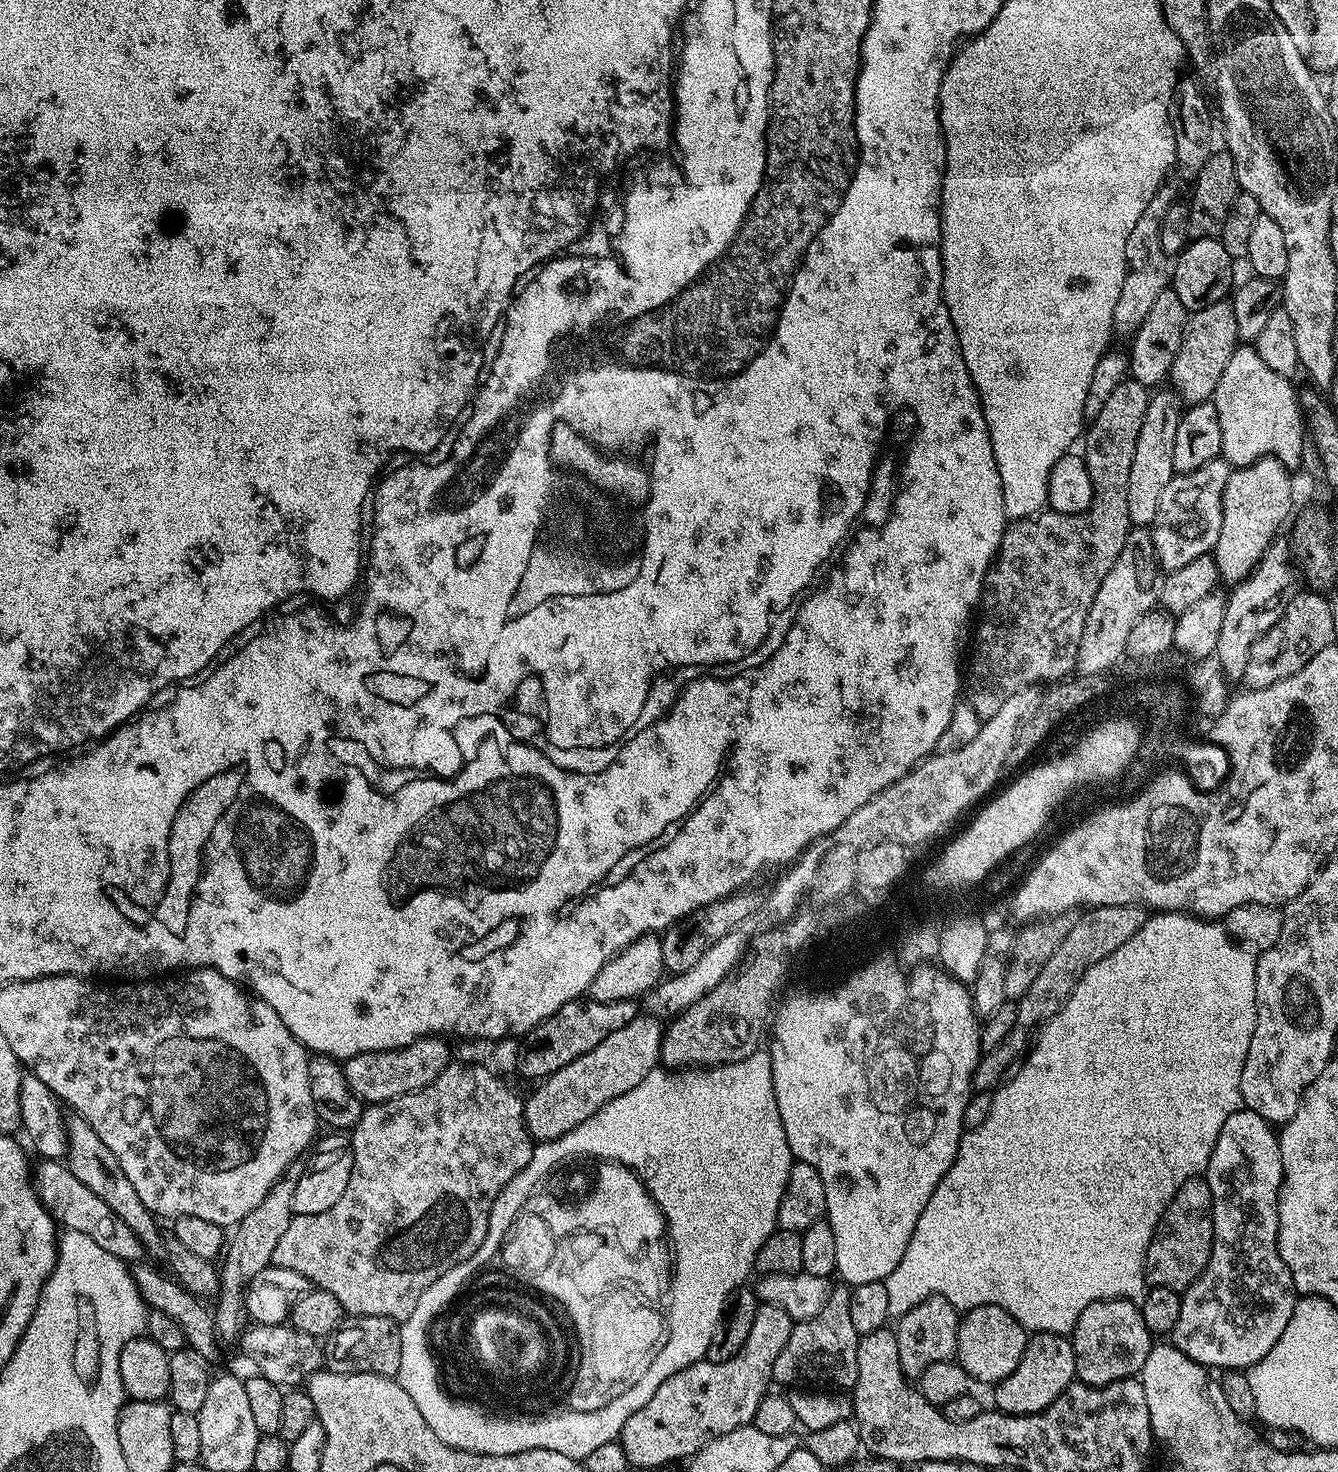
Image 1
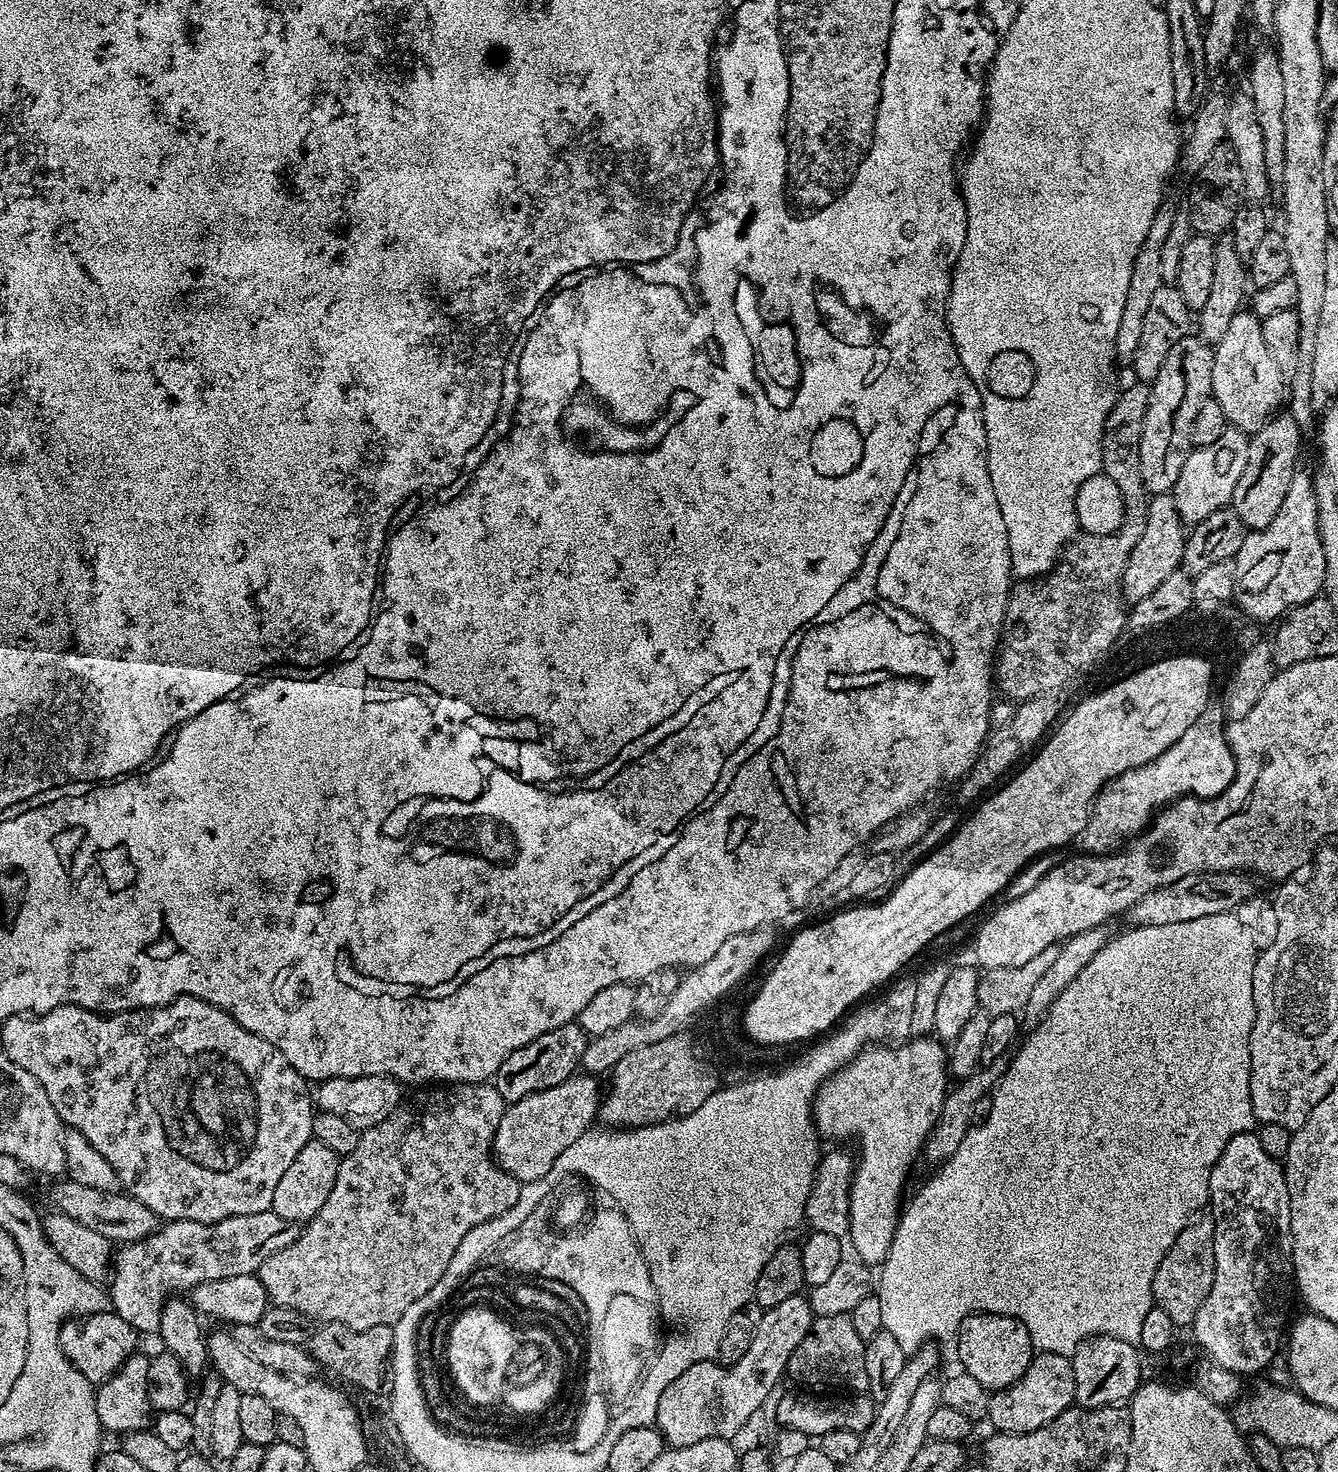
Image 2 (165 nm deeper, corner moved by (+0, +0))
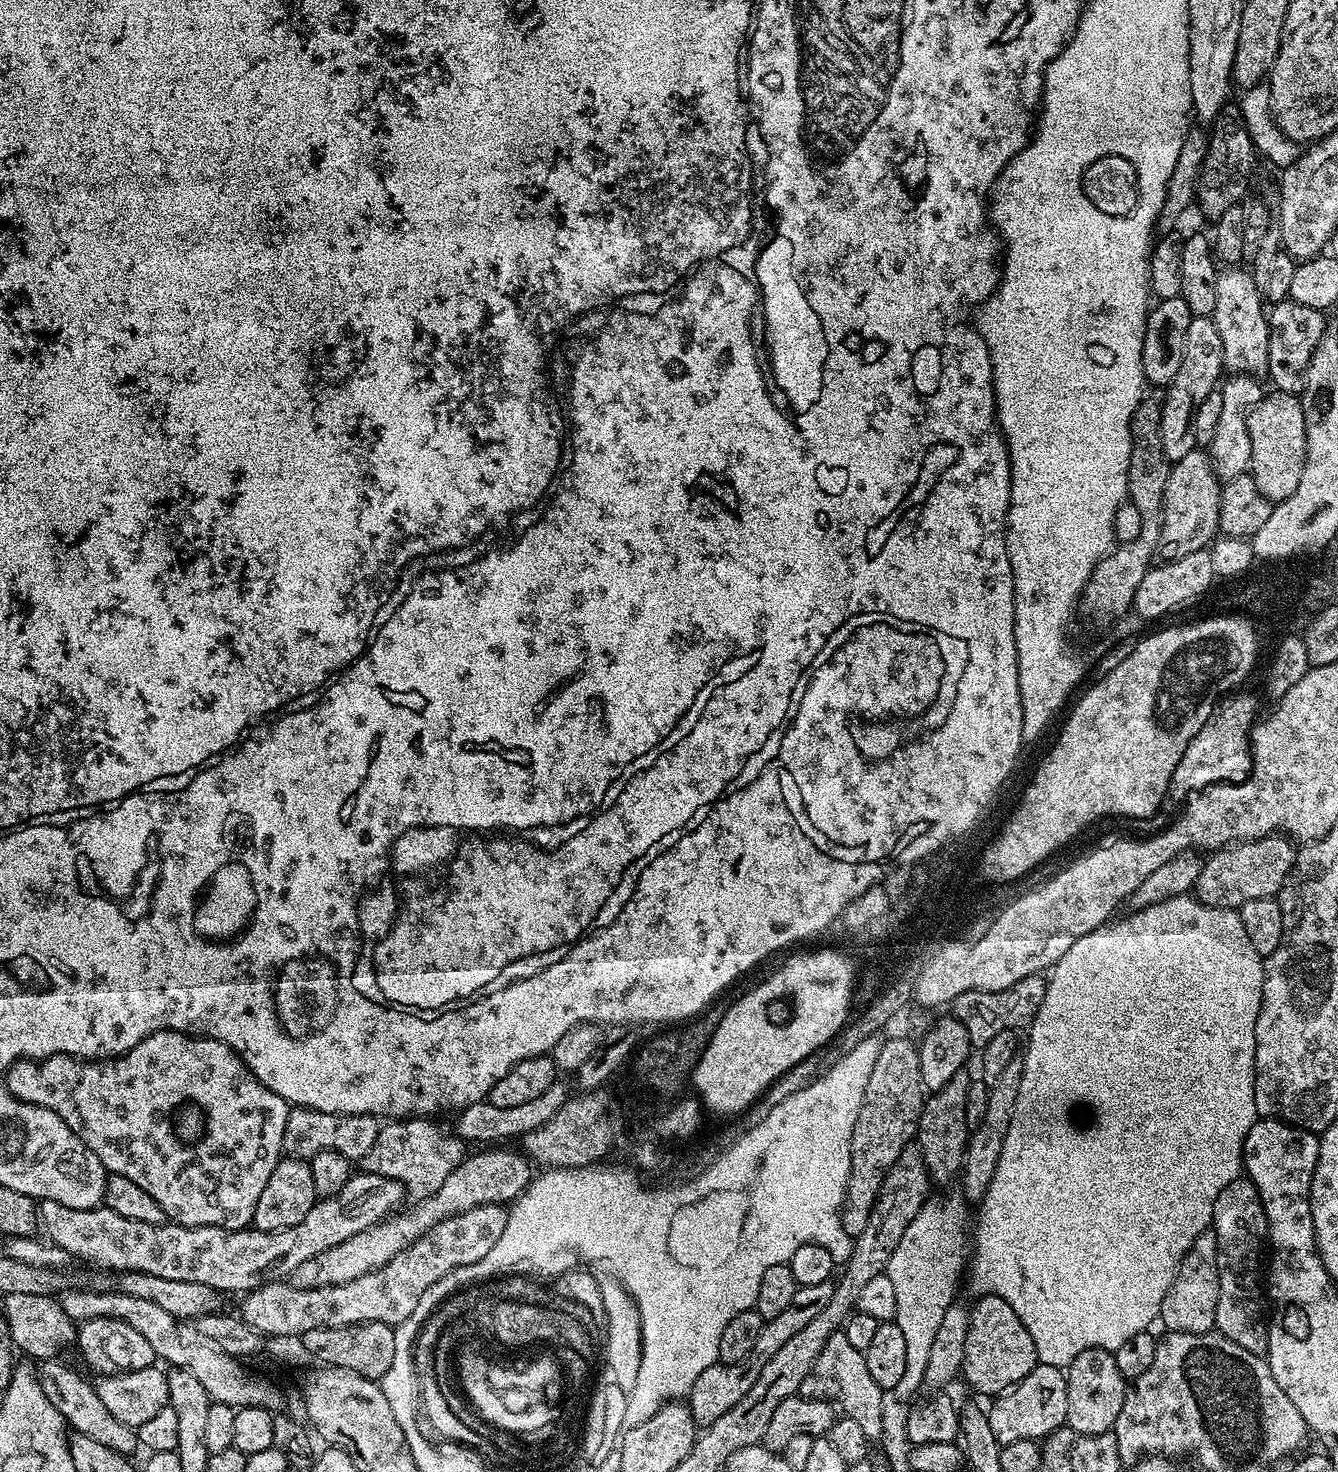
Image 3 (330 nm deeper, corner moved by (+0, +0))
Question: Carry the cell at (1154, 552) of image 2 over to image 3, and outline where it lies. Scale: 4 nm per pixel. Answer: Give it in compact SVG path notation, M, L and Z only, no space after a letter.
M1197 450L1186 458L1175 461L1168 469L1162 534L1158 534L1156 556L1161 561L1186 558L1198 550L1208 548L1220 532L1218 510L1222 481L1212 468L1212 458L1207 451Z

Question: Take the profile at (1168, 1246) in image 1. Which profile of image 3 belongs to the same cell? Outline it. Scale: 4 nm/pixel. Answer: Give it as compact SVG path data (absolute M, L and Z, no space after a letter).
M1209 1230L1198 1234L1181 1258L1174 1282L1162 1298L1159 1323L1165 1324L1168 1332L1185 1332L1186 1334L1202 1334L1211 1332L1216 1326L1216 1307L1220 1297L1218 1282L1218 1242L1215 1232Z

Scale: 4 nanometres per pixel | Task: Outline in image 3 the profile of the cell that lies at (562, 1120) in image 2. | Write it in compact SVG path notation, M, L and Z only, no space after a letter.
M492 1146L489 1152L476 1152L465 1155L462 1163L434 1190L434 1194L419 1199L409 1212L405 1210L393 1214L386 1220L362 1230L362 1234L354 1234L354 1238L346 1238L346 1242L338 1242L338 1246L330 1246L330 1250L322 1250L322 1254L314 1254L314 1258L306 1258L302 1266L298 1266L290 1277L294 1287L302 1290L325 1288L352 1282L354 1278L362 1278L362 1274L370 1274L394 1254L406 1250L418 1238L422 1238L438 1222L442 1222L451 1216L474 1210L483 1204L507 1205L515 1201L523 1193L524 1189L534 1179L533 1165L523 1151L511 1152L508 1146Z

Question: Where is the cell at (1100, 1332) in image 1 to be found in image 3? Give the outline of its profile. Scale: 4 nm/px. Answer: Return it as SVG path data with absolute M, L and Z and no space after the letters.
M1105 1348L1082 1350L1082 1354L1078 1354L1078 1358L1068 1364L1066 1375L1067 1427L1078 1430L1078 1434L1106 1434L1113 1431L1129 1389L1122 1370L1118 1370L1115 1355Z

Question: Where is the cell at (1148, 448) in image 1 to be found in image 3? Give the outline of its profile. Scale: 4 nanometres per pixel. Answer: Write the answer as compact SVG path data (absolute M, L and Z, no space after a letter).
M1193 316L1192 321L1190 322L1190 327L1186 329L1186 346L1182 350L1182 366L1178 366L1178 374L1174 374L1174 378L1170 383L1166 385L1166 391L1168 393L1163 393L1162 396L1162 422L1160 423L1160 437L1162 438L1162 450L1166 454L1166 458L1170 462L1175 462L1186 458L1186 454L1197 451L1198 445L1196 439L1194 438L1194 414L1198 410L1198 406L1202 403L1202 398L1206 398L1206 394L1217 391L1218 385L1221 383L1222 375L1225 371L1224 367L1224 355L1222 354L1222 337L1218 334L1218 326L1214 326L1211 316Z

